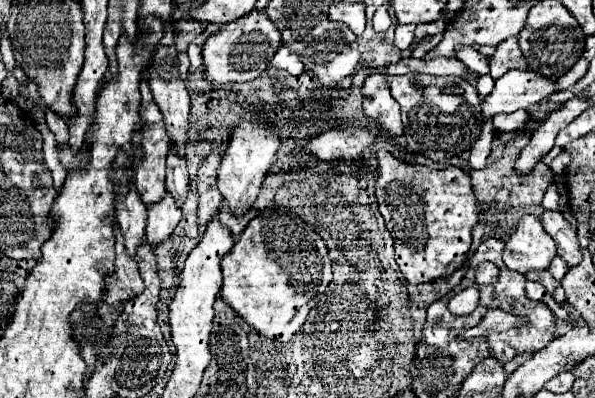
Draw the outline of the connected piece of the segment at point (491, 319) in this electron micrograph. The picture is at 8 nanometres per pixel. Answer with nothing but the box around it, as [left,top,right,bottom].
[464,310,522,338]

